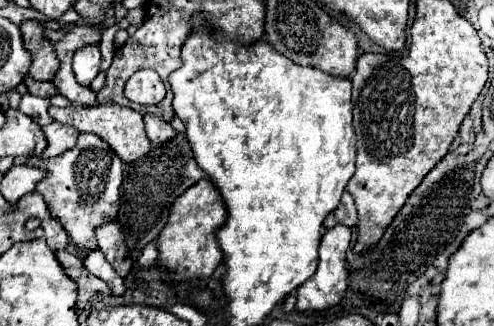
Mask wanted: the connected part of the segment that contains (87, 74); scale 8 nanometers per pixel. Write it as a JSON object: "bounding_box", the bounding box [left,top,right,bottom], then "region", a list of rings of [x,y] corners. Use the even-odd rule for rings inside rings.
{"bounding_box":[73,46,101,86],"region":[[[85,46],[75,52],[73,58],[73,72],[79,84],[89,86],[91,80],[99,74],[99,64],[101,64],[101,52],[99,46]]]}

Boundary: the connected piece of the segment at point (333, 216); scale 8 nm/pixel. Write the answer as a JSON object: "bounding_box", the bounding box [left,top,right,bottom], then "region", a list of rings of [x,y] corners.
{"bounding_box":[325,192,357,228],"region":[[[343,192],[341,204],[325,218],[325,228],[333,228],[337,224],[343,224],[343,226],[349,226],[349,228],[357,226],[357,210],[355,210],[353,198],[347,192]]]}

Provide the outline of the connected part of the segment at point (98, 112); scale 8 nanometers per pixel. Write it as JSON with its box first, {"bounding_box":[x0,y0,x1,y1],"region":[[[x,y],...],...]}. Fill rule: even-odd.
{"bounding_box":[49,104,151,162],"region":[[[71,104],[69,108],[55,108],[49,106],[49,114],[53,120],[61,122],[61,124],[69,124],[73,126],[77,132],[91,132],[95,136],[99,136],[101,140],[105,140],[111,150],[123,160],[123,162],[131,162],[137,160],[141,156],[145,156],[151,150],[151,142],[145,136],[145,124],[143,124],[143,116],[131,108],[123,108],[119,104],[97,104],[97,106],[77,106]]]}

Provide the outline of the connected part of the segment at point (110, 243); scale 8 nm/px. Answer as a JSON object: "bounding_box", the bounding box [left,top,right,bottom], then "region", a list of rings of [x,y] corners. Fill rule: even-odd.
{"bounding_box":[95,224,131,278],"region":[[[103,224],[95,230],[99,250],[105,254],[107,262],[115,268],[115,272],[125,278],[131,270],[131,262],[127,262],[127,248],[123,244],[123,236],[119,234],[119,224]]]}

